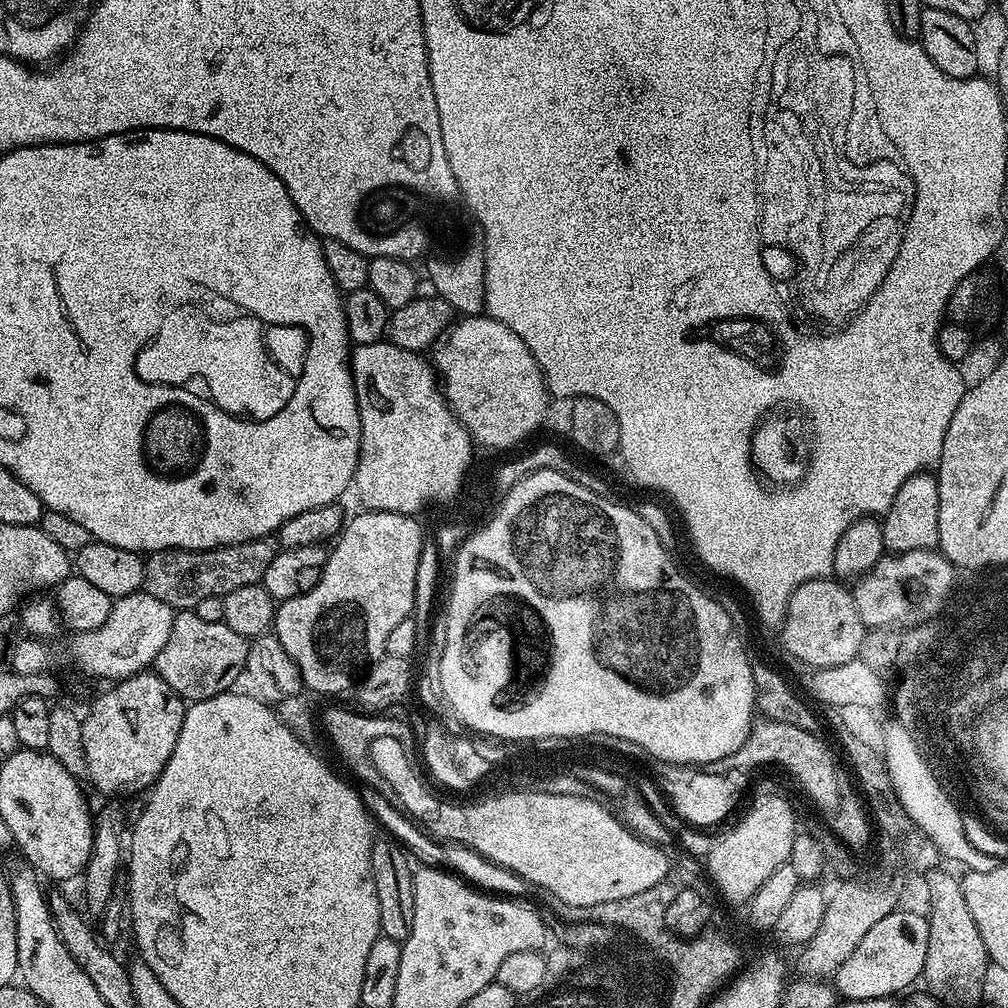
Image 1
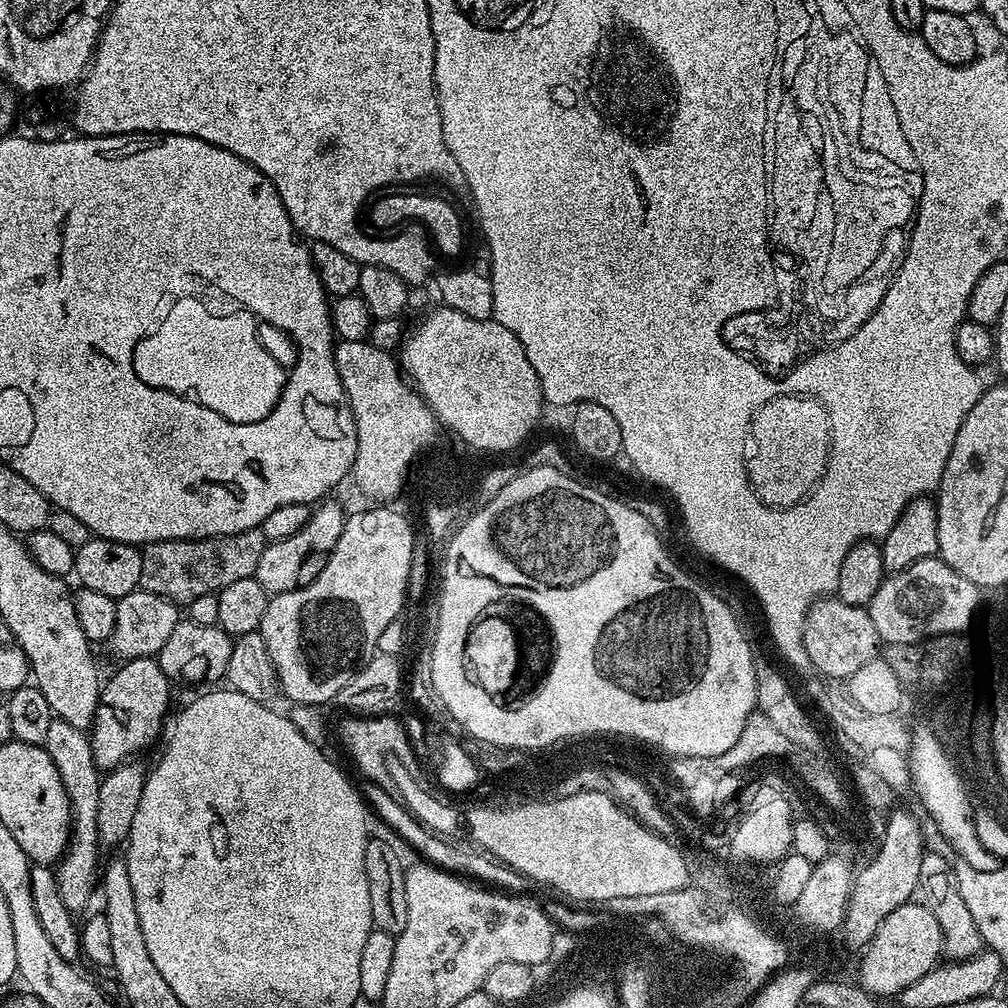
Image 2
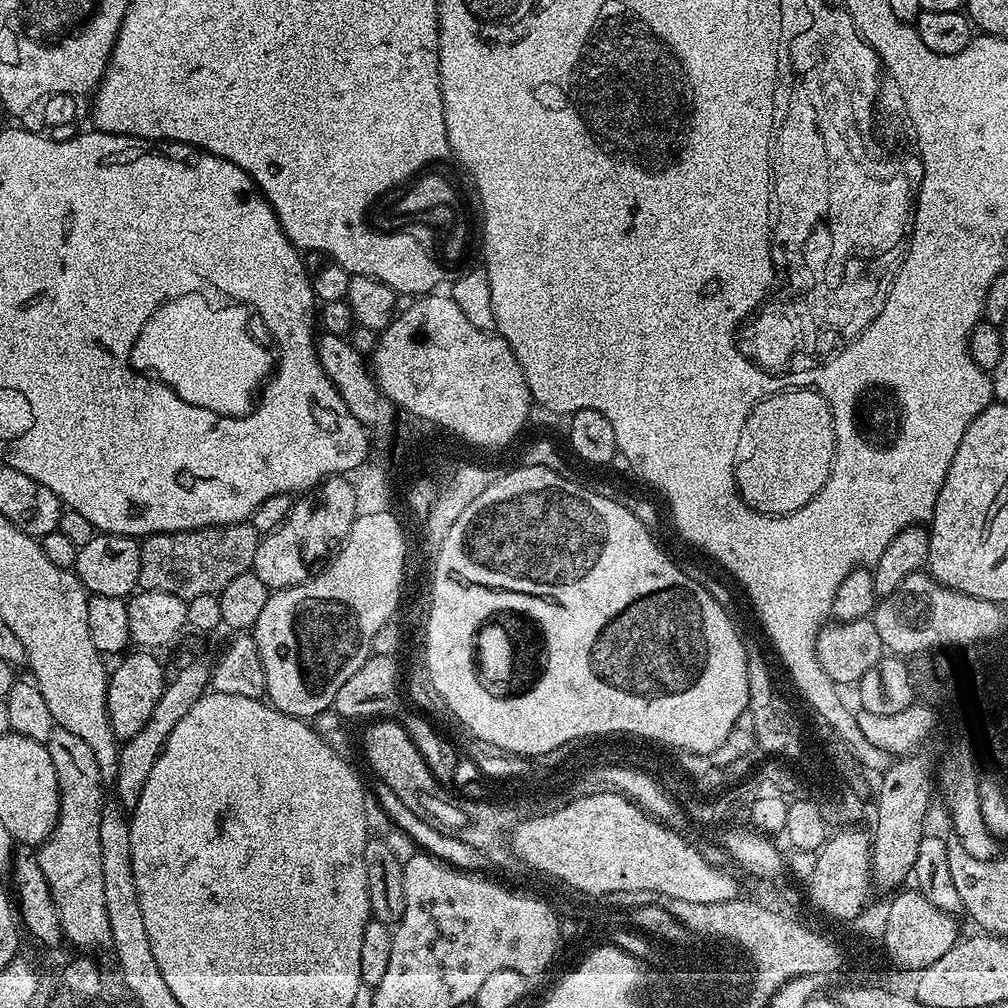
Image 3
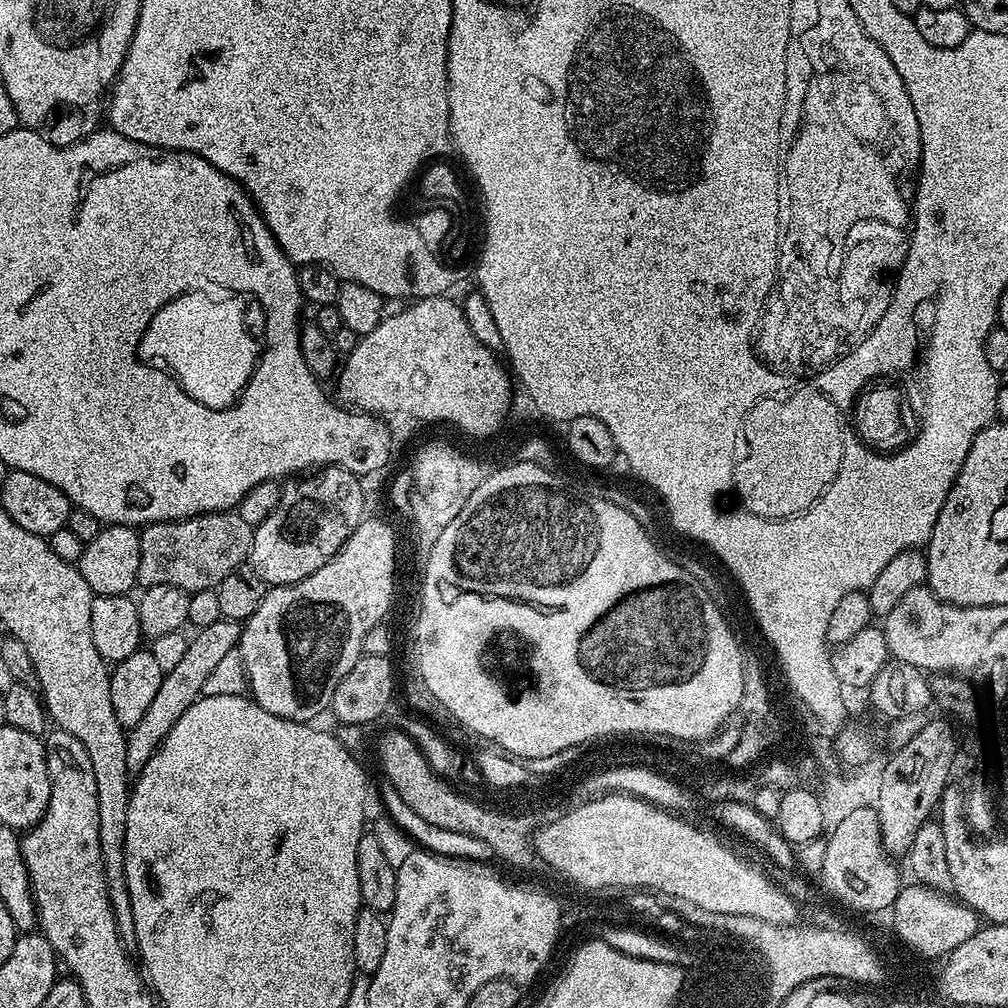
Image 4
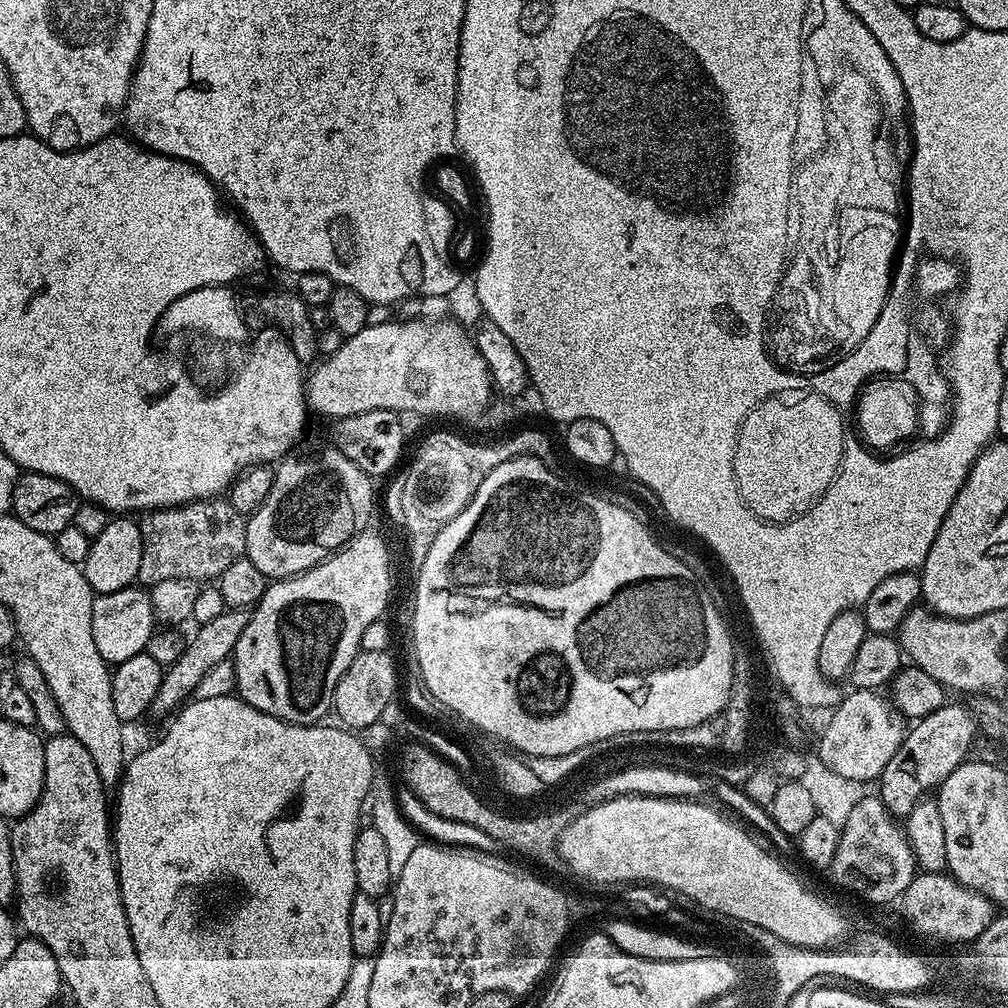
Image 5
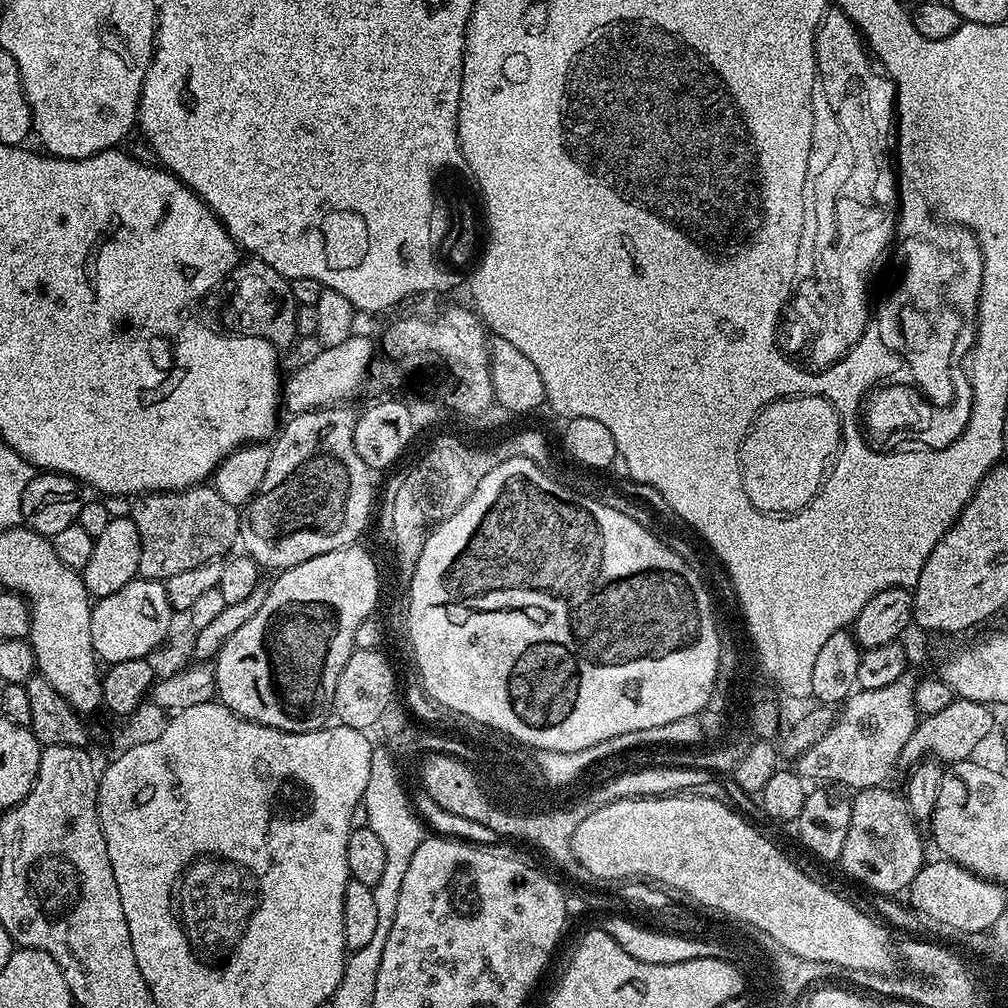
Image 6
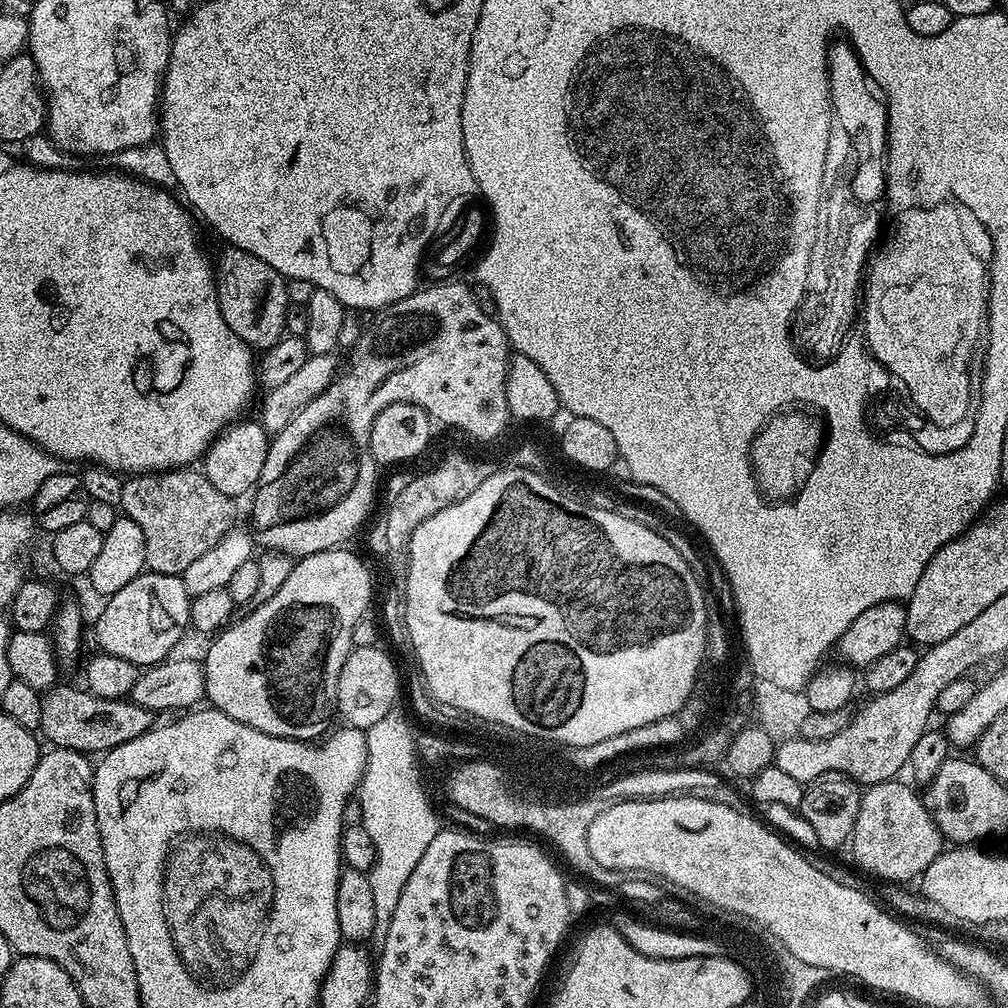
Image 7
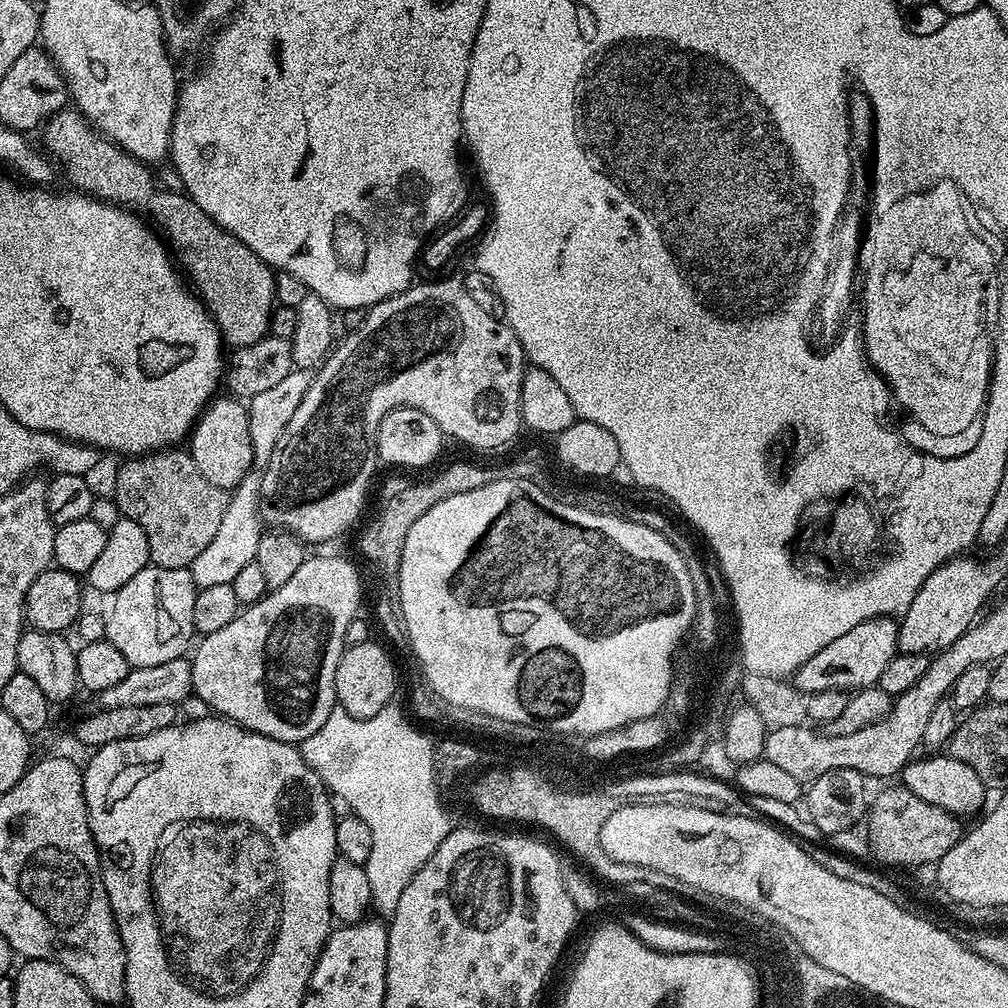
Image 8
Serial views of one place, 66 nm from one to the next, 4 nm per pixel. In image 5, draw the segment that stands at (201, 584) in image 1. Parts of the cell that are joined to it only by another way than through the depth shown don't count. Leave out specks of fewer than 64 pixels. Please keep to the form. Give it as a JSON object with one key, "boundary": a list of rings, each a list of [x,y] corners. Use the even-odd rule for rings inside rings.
{"boundary":[[[224,498],[194,500],[178,508],[146,512],[139,517],[138,523],[142,530],[142,563],[138,566],[136,579],[144,586],[171,580],[215,581],[226,570],[226,566],[230,566],[230,562],[241,560],[246,550],[245,513],[238,511]]]}

